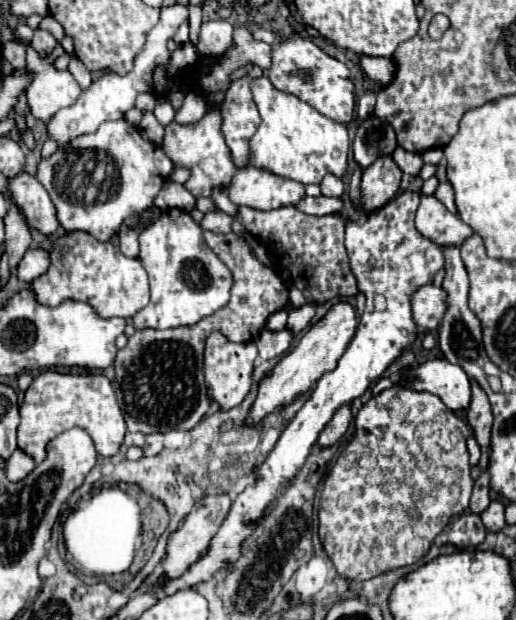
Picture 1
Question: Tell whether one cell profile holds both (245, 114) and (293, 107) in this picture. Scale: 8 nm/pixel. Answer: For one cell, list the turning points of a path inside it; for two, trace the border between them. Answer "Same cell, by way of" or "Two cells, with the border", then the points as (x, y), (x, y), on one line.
Two cells, with the border (245, 167), (249, 158), (249, 141), (261, 124), (261, 116), (253, 99), (252, 84)

